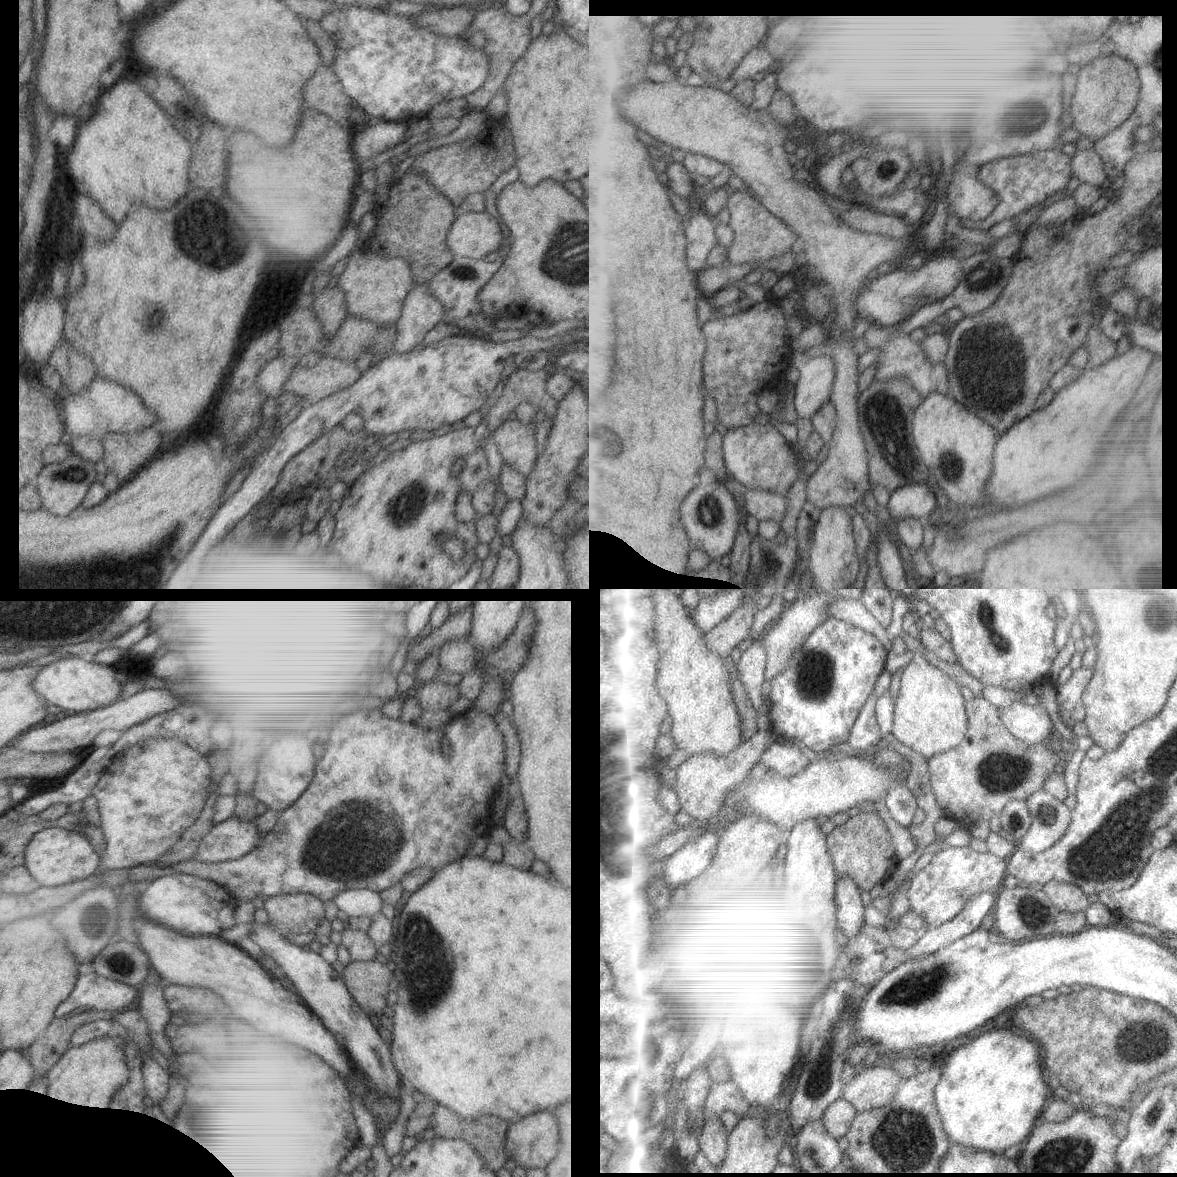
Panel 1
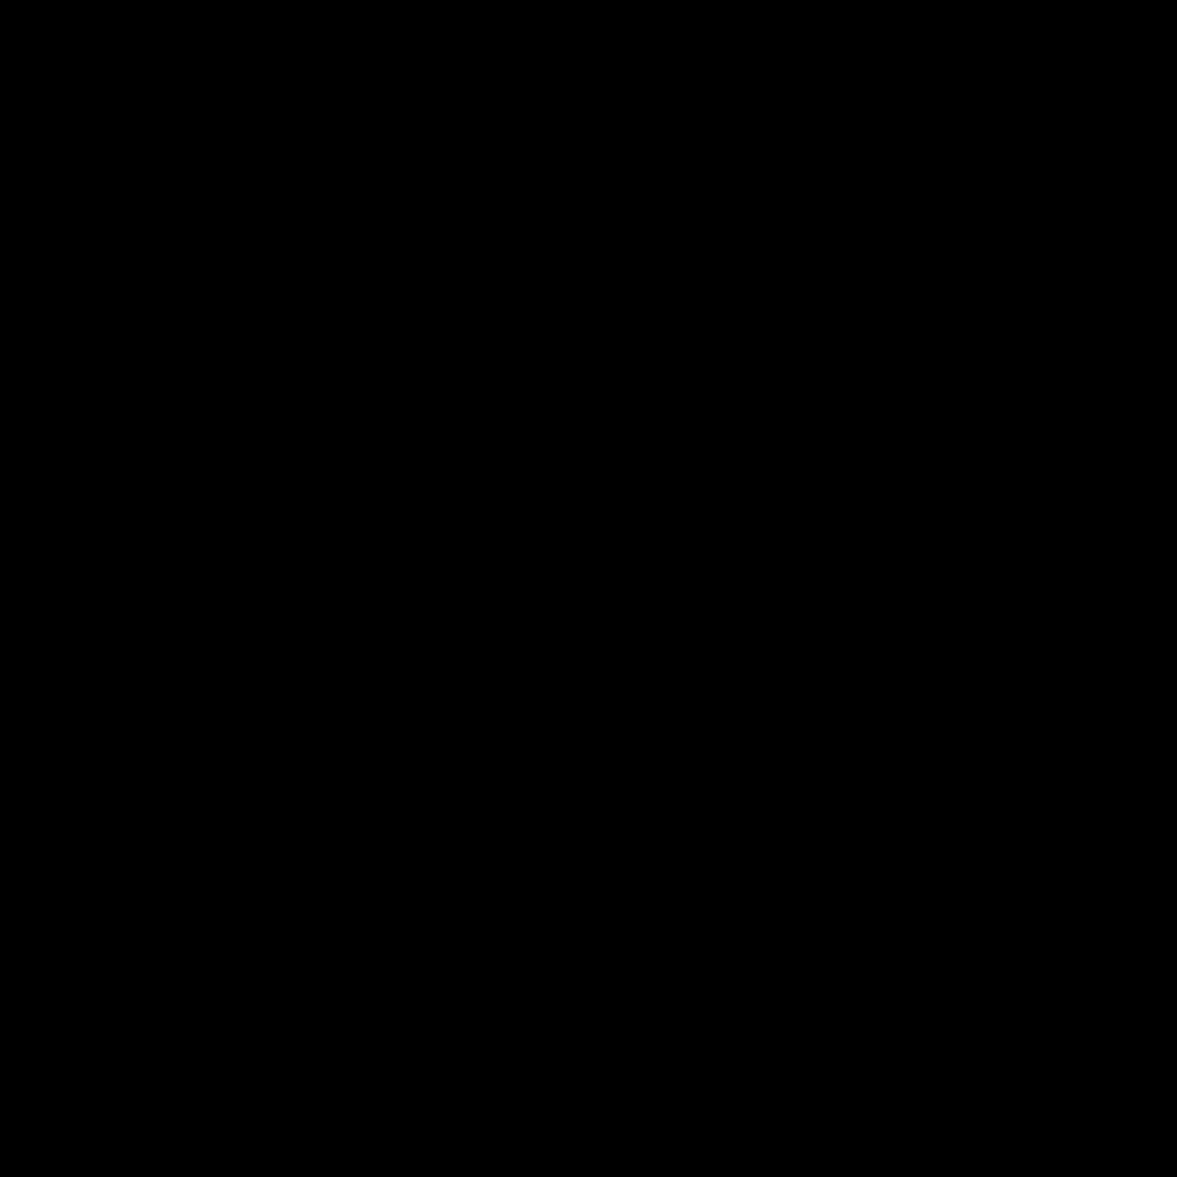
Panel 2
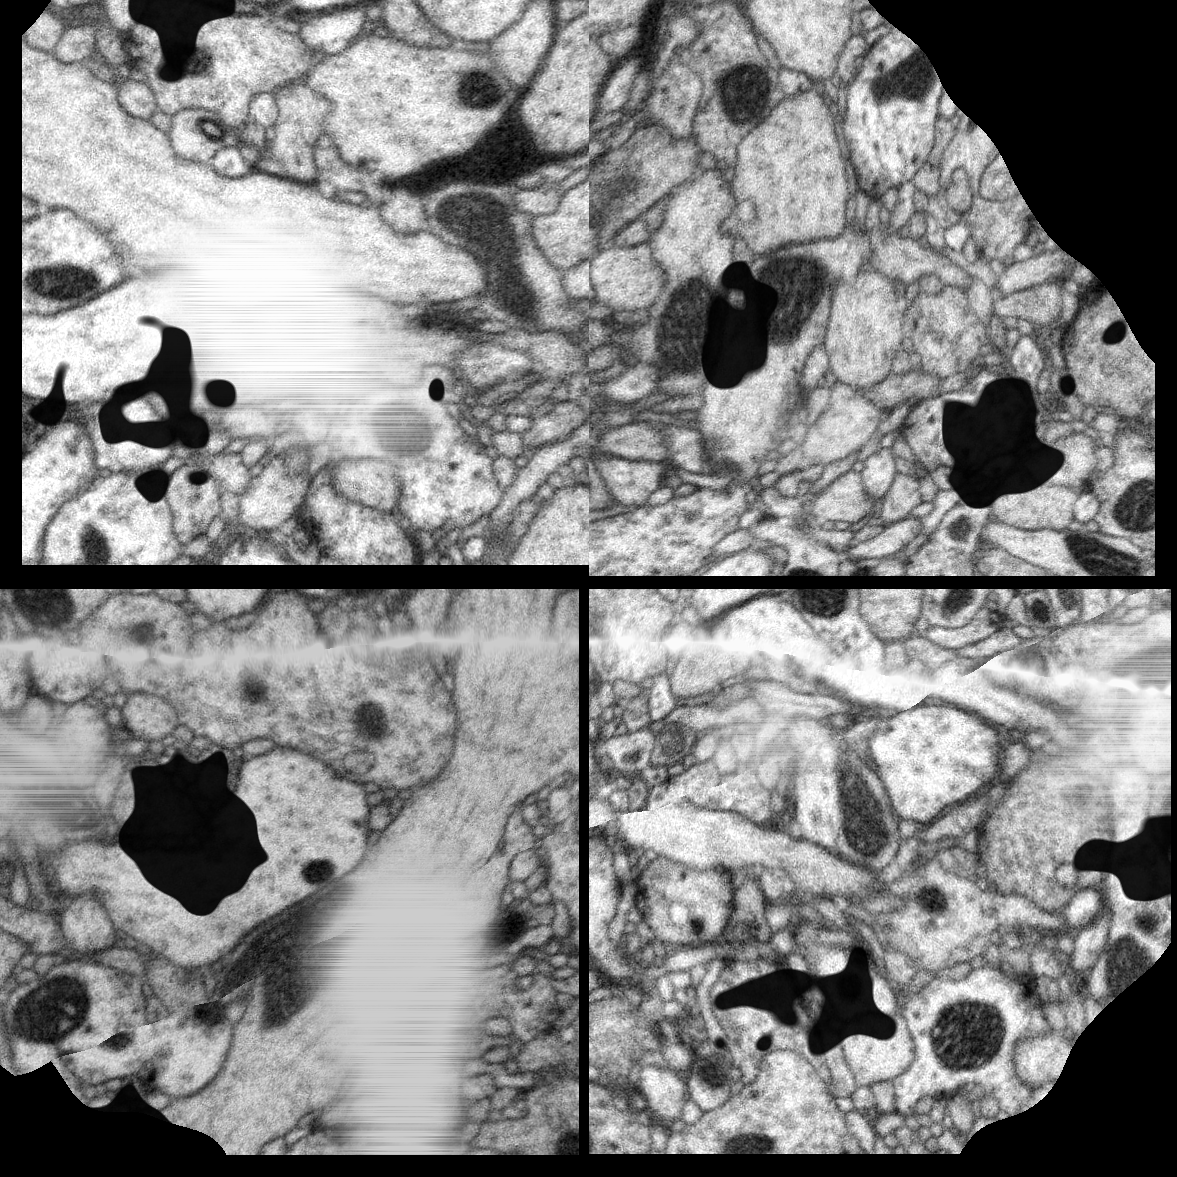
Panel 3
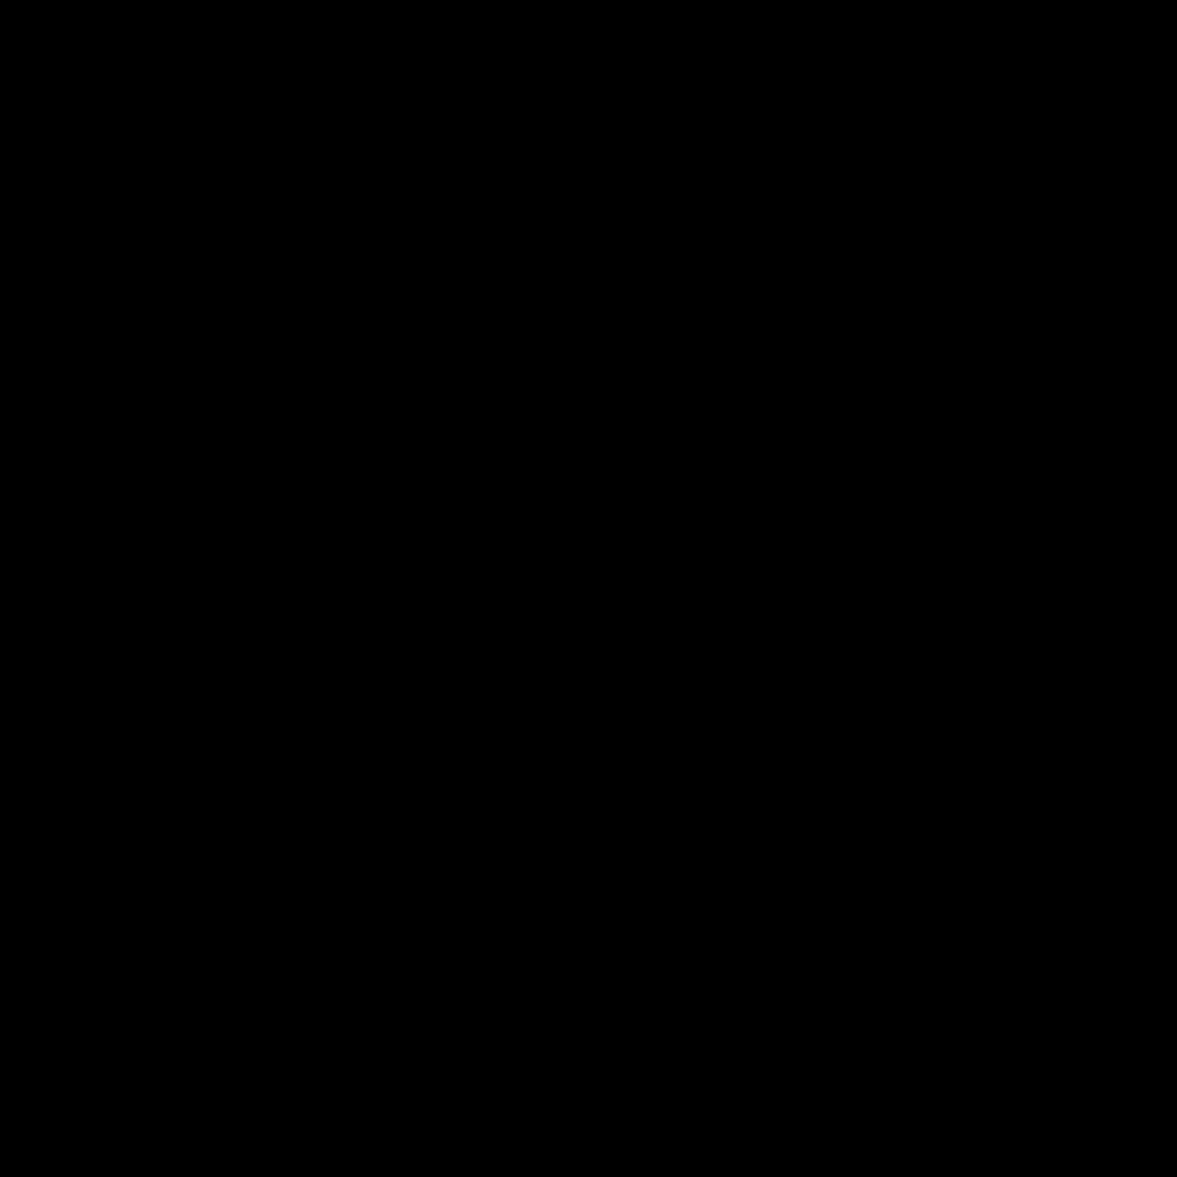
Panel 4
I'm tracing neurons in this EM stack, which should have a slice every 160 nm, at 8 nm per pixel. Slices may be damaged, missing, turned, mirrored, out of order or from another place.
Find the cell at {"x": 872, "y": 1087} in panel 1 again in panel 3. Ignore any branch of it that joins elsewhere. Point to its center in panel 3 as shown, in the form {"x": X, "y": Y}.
{"x": 810, "y": 738}

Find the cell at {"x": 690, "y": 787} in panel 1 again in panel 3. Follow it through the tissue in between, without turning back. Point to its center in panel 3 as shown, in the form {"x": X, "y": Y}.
{"x": 845, "y": 425}

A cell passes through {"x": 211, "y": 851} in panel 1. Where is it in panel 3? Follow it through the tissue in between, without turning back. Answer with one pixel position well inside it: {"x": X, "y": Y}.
{"x": 131, "y": 633}

